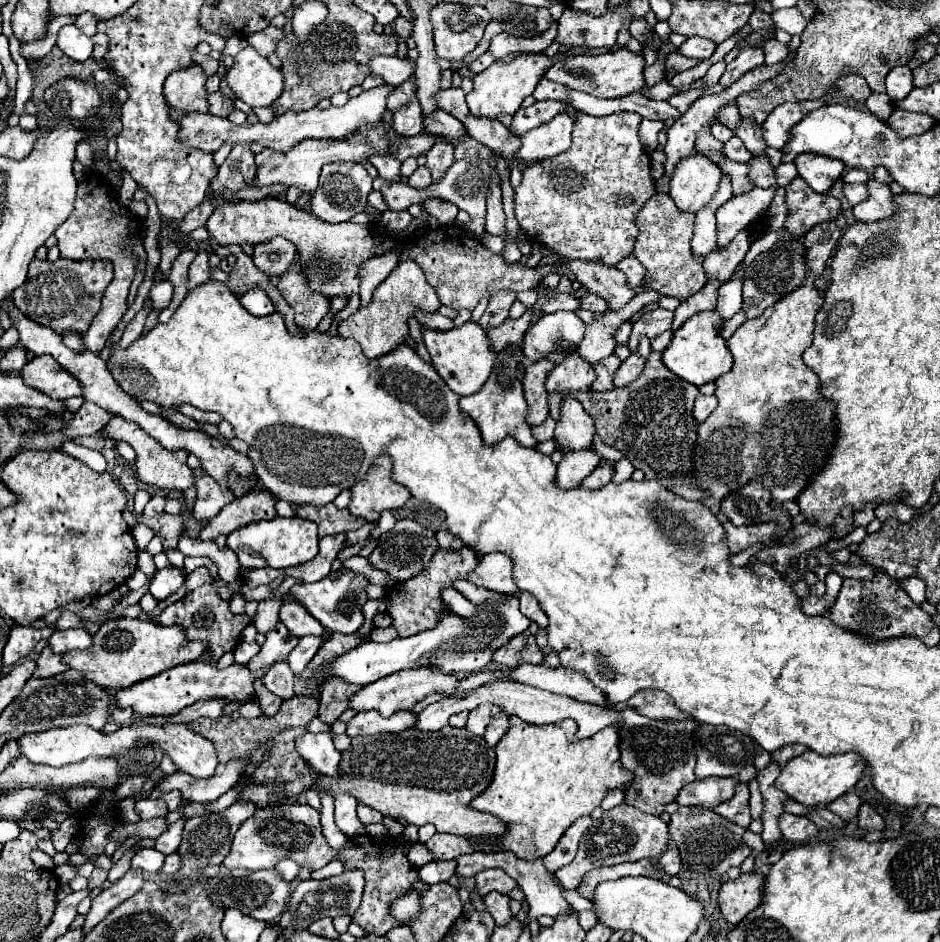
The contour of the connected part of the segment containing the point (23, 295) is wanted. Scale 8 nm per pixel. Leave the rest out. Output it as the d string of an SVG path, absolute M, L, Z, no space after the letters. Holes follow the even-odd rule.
M32 259L26 283L14 289L12 299L14 305L32 321L50 327L56 333L70 331L70 333L84 335L86 327L90 327L94 315L100 311L104 289L110 285L112 277L114 277L112 263L102 259L90 259L90 261L58 259L54 263L50 263L48 259L46 261ZM66 313L72 313L70 321Z

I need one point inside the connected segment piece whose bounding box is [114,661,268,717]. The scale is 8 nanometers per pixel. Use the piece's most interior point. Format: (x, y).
(168, 693)

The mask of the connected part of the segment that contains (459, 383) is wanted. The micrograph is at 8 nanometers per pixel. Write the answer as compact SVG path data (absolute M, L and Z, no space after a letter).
M468 321L450 331L434 331L428 327L422 327L422 339L432 357L434 369L448 383L448 387L452 387L458 395L472 395L486 383L486 379L494 367L496 353L490 351L486 333L482 331L482 327L478 323Z

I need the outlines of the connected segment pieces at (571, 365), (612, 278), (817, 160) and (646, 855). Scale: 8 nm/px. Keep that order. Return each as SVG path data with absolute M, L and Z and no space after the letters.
M566 351L564 359L554 365L550 375L546 377L546 389L562 393L566 397L570 391L588 391L592 381L596 379L594 369L578 355L578 351Z
M568 261L568 267L590 293L602 295L610 309L624 307L636 295L634 289L626 287L624 275L616 267L586 261Z
M802 153L794 159L794 165L798 169L798 175L816 191L826 193L836 179L842 177L844 163L832 157L814 155L814 153Z
M626 803L604 811L600 819L594 819L586 835L580 839L580 849L578 855L574 857L572 863L564 865L562 869L556 871L556 877L562 881L566 889L576 889L582 881L582 877L596 867L604 865L618 865L626 861L640 861L640 859L658 859L666 847L668 847L668 825L660 817L652 817L648 813L638 811L636 807L630 807Z

